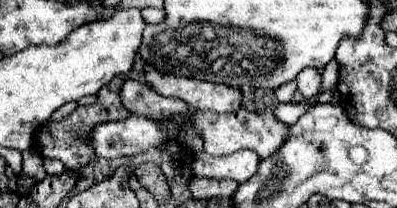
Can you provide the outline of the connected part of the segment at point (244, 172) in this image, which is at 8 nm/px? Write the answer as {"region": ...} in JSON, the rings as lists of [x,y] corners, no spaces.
{"region":[[[241,150],[237,156],[229,158],[213,158],[205,152],[195,154],[193,162],[193,172],[197,178],[217,178],[217,180],[235,180],[235,182],[245,182],[257,172],[259,160],[253,158],[253,152]]]}

